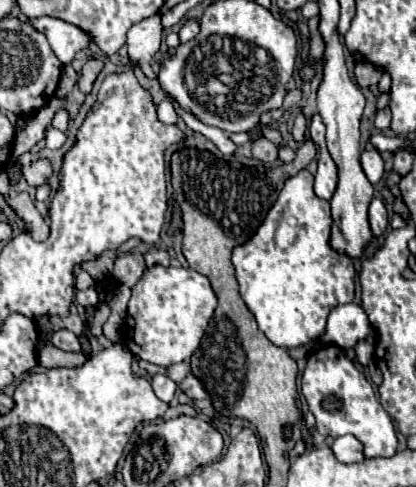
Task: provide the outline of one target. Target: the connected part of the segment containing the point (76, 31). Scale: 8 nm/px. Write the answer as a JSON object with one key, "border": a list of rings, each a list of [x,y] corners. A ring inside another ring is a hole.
{"border":[[[50,16],[32,18],[30,24],[36,30],[46,34],[54,54],[58,56],[58,60],[62,64],[70,64],[72,58],[74,58],[74,52],[78,52],[82,48],[88,48],[88,44],[90,44],[90,38],[84,30],[80,30],[78,26],[68,24],[60,18],[50,18]]]}

